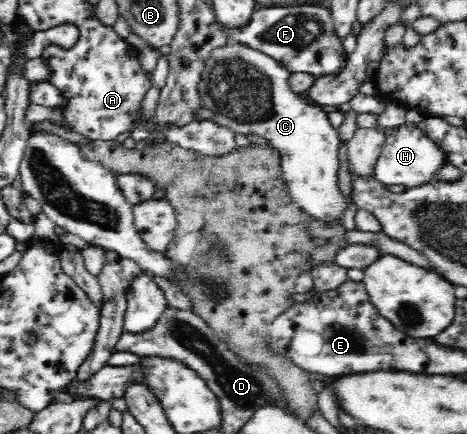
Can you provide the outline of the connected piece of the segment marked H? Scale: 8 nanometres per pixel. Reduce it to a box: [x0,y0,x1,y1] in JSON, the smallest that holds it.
[374,122,447,187]

